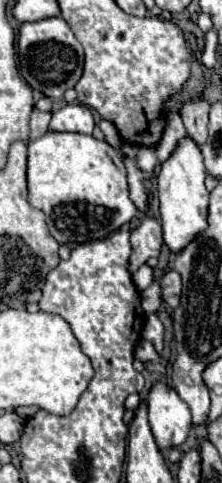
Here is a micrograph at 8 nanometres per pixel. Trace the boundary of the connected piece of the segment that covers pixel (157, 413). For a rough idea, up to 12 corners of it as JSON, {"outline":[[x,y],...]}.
{"outline":[[155,384],[147,420],[161,452],[185,442],[191,412]]}

